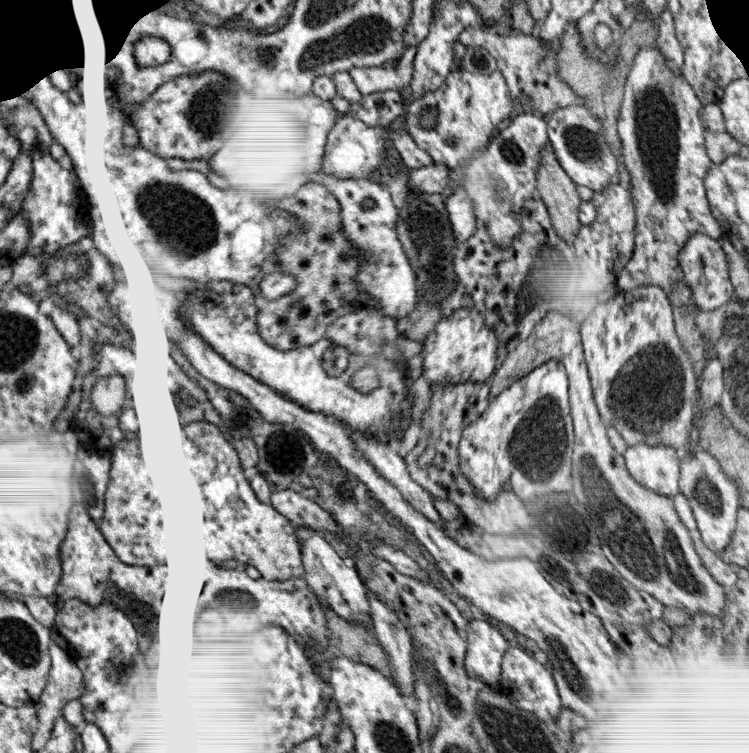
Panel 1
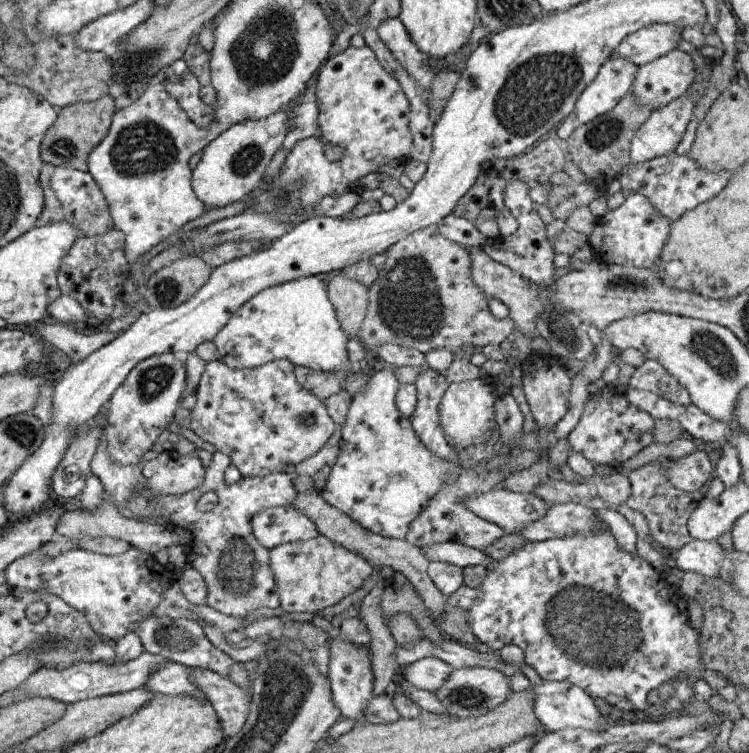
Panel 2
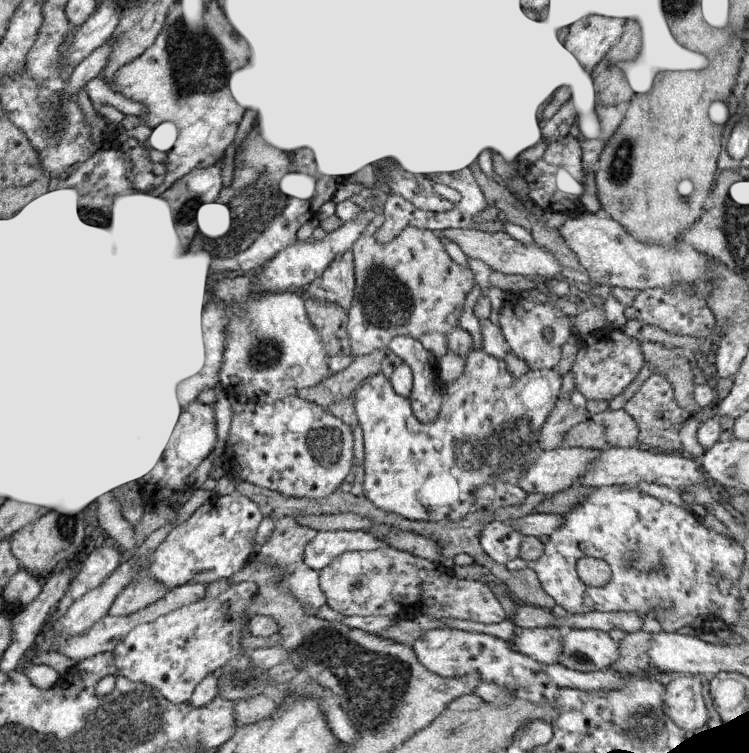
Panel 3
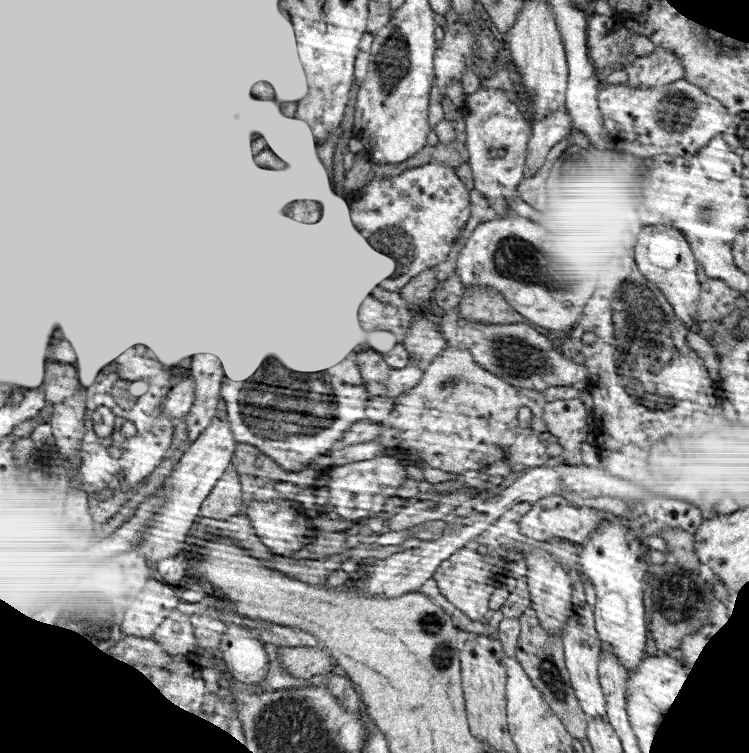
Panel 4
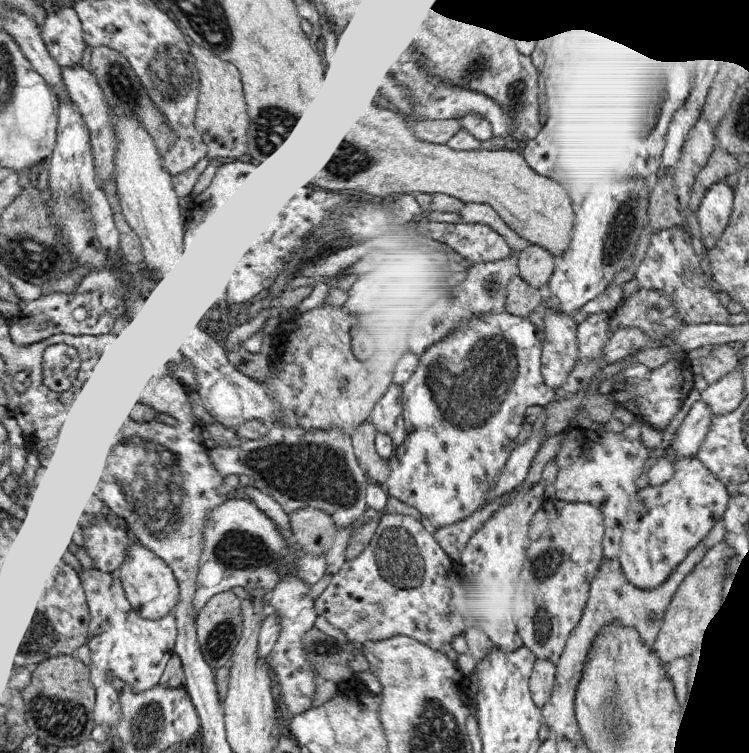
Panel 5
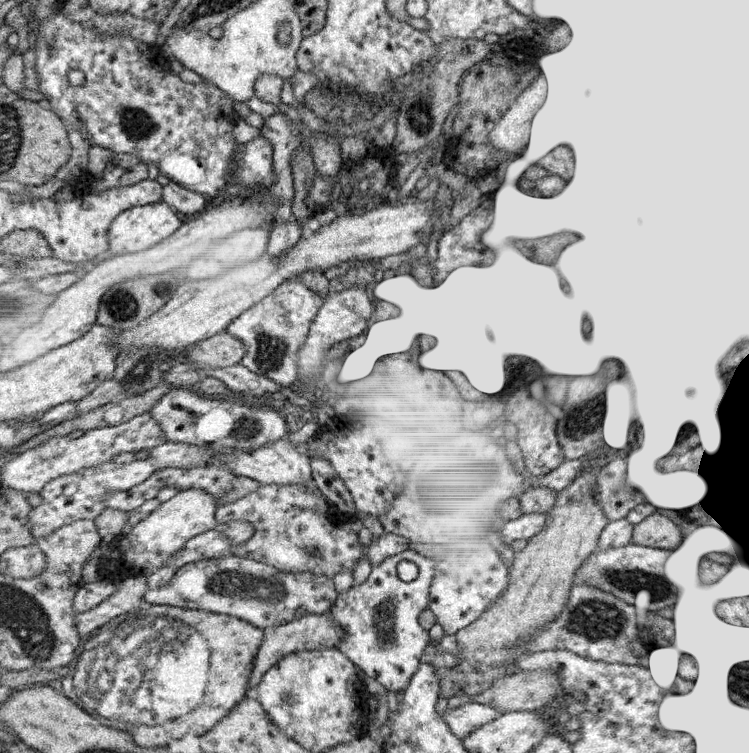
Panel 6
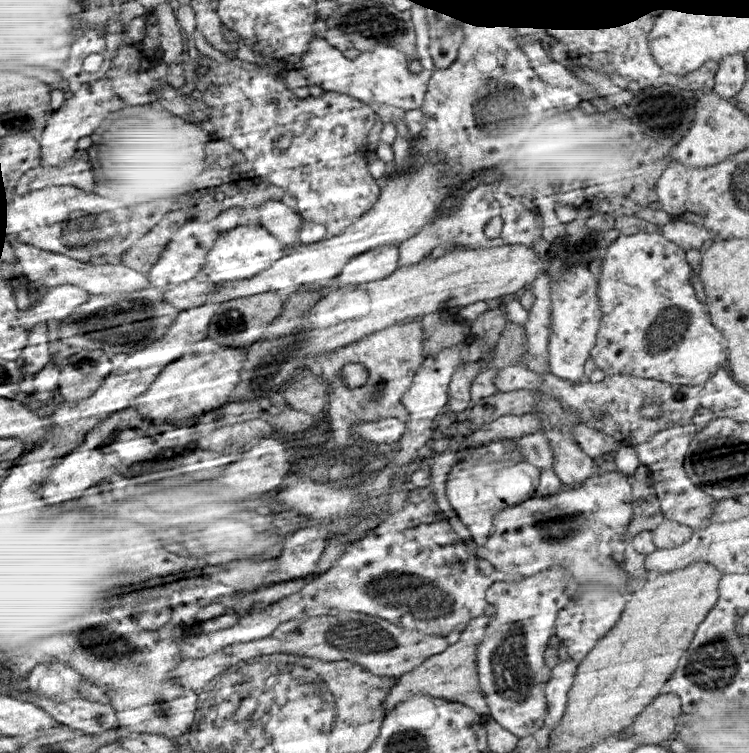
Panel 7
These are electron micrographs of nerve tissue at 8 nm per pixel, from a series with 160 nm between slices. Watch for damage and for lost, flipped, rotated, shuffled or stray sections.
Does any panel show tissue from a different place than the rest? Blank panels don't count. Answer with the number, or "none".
1

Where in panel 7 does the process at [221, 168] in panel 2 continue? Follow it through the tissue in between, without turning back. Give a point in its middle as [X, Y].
[241, 254]

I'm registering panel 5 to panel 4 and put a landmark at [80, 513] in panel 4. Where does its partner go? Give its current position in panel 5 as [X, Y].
[676, 243]

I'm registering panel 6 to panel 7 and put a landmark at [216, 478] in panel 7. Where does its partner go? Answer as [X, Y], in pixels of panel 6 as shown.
[103, 445]

